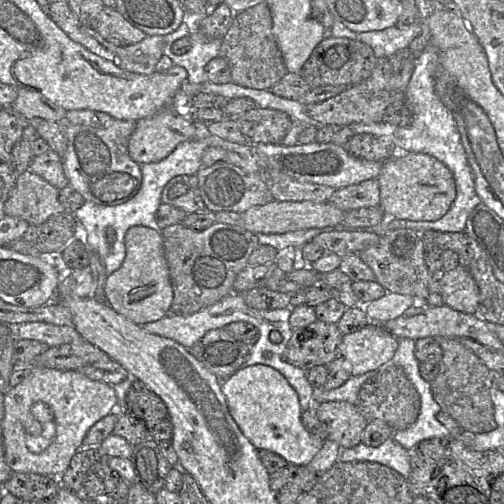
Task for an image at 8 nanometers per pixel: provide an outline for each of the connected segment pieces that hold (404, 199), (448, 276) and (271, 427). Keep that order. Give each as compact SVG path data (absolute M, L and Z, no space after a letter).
M398 153L384 162L377 180L380 207L387 218L436 221L447 213L456 198L452 172L441 161L424 153Z
M462 265L444 272L440 294L444 305L466 314L477 314L479 289L470 272Z
M262 364L241 367L222 381L221 389L231 417L257 450L274 452L289 464L307 466L322 448L325 440L311 434L302 423L296 391L274 368Z

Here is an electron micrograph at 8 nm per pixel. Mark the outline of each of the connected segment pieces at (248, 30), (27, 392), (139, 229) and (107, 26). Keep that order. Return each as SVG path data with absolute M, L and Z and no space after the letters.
M266 2L235 13L222 39L219 56L230 65L232 83L247 88L270 90L288 73L272 33L272 17Z
M33 366L23 381L4 396L2 435L5 461L13 472L35 473L59 478L82 447L90 428L116 411L117 397L110 384L88 378L78 370L57 370Z
M142 225L133 226L126 232L125 246L126 257L122 265L107 276L104 299L116 312L141 326L169 314L173 301L161 230Z
M105 7L96 32L116 46L136 44L147 36L142 30L128 22L115 8Z

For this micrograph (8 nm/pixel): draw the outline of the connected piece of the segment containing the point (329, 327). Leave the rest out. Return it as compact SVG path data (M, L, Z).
M316 320L293 331L285 349L285 360L304 371L328 365L339 356L342 338L337 324Z

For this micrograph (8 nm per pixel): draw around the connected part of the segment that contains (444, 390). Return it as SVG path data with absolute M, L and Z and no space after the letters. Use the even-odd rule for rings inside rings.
M446 337L434 338L438 340L443 355L439 362L439 372L430 384L432 395L441 411L457 421L466 433L485 433L493 430L496 428L496 422L490 390L494 386L494 373L459 341Z

